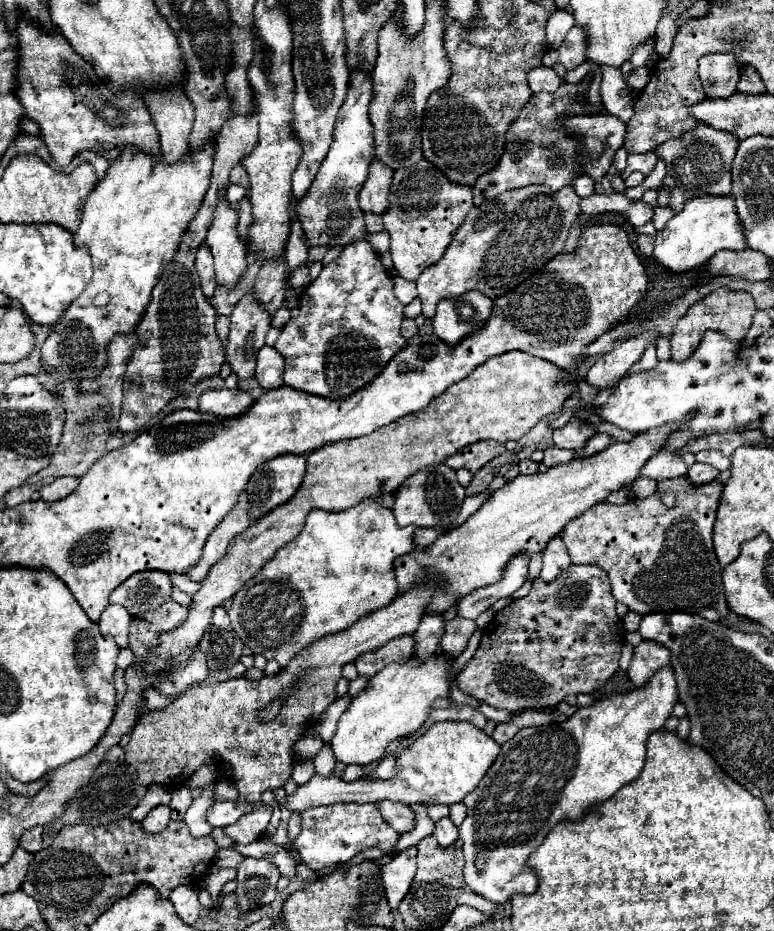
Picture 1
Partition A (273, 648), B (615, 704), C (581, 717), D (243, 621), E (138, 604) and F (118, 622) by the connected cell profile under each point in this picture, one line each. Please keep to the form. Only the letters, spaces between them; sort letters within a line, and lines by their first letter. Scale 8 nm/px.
A D
B C
E
F

